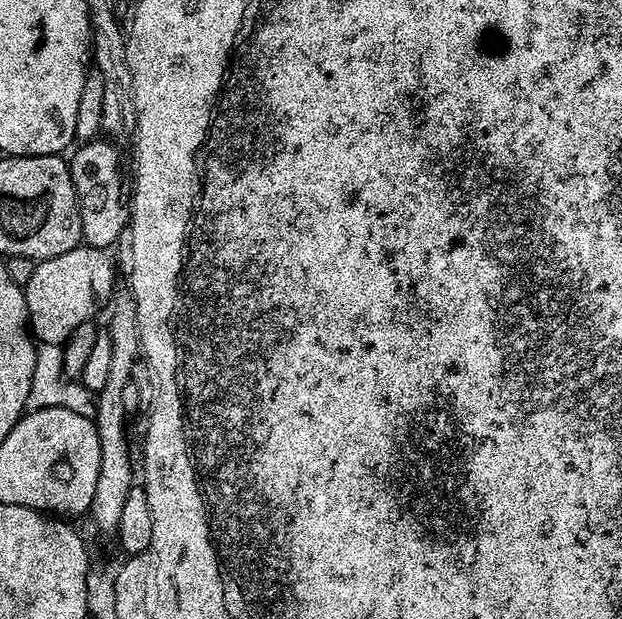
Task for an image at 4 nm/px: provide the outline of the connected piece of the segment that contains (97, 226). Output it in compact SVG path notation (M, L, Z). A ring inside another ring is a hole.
M108 138L86 140L70 156L72 181L78 198L78 214L82 218L82 241L87 247L105 250L111 249L111 244L123 232L125 235L130 224L126 180L124 184L124 172L120 169L120 152L111 143L115 144Z

